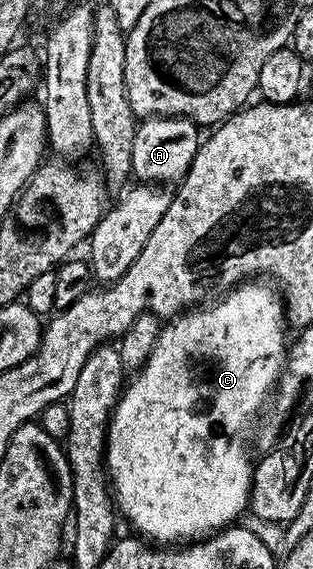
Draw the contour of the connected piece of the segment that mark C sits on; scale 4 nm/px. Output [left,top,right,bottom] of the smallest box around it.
[105,281,289,545]

